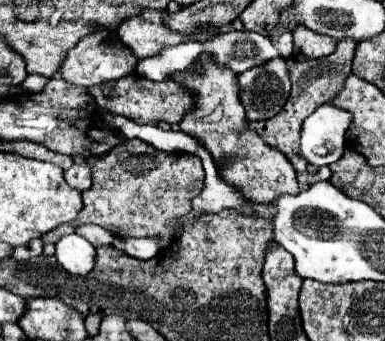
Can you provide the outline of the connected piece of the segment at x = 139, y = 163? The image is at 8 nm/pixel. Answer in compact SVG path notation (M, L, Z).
M125 140L111 152L99 156L93 164L93 186L83 192L83 210L73 224L57 226L41 240L57 242L79 224L97 224L119 238L161 236L161 248L171 242L173 228L181 216L191 210L191 200L203 190L205 172L201 158L185 152L159 152L141 140Z

